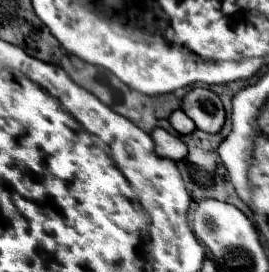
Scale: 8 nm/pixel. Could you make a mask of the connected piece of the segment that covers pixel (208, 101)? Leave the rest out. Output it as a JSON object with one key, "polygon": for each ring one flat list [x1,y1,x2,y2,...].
{"polygon":[[193,88,183,98,181,110,195,122,203,132,217,134,225,122,225,110,215,92,209,88]]}

